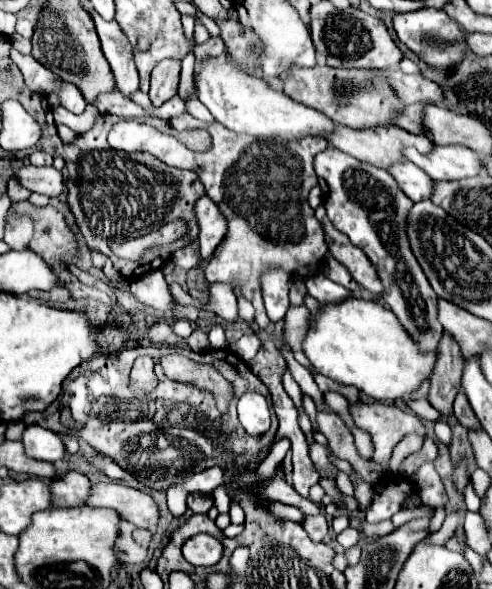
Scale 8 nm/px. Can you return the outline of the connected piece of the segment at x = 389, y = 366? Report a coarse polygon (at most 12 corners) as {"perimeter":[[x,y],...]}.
{"perimeter":[[351,297],[323,305],[303,351],[337,383],[409,399],[439,351],[393,311]]}

